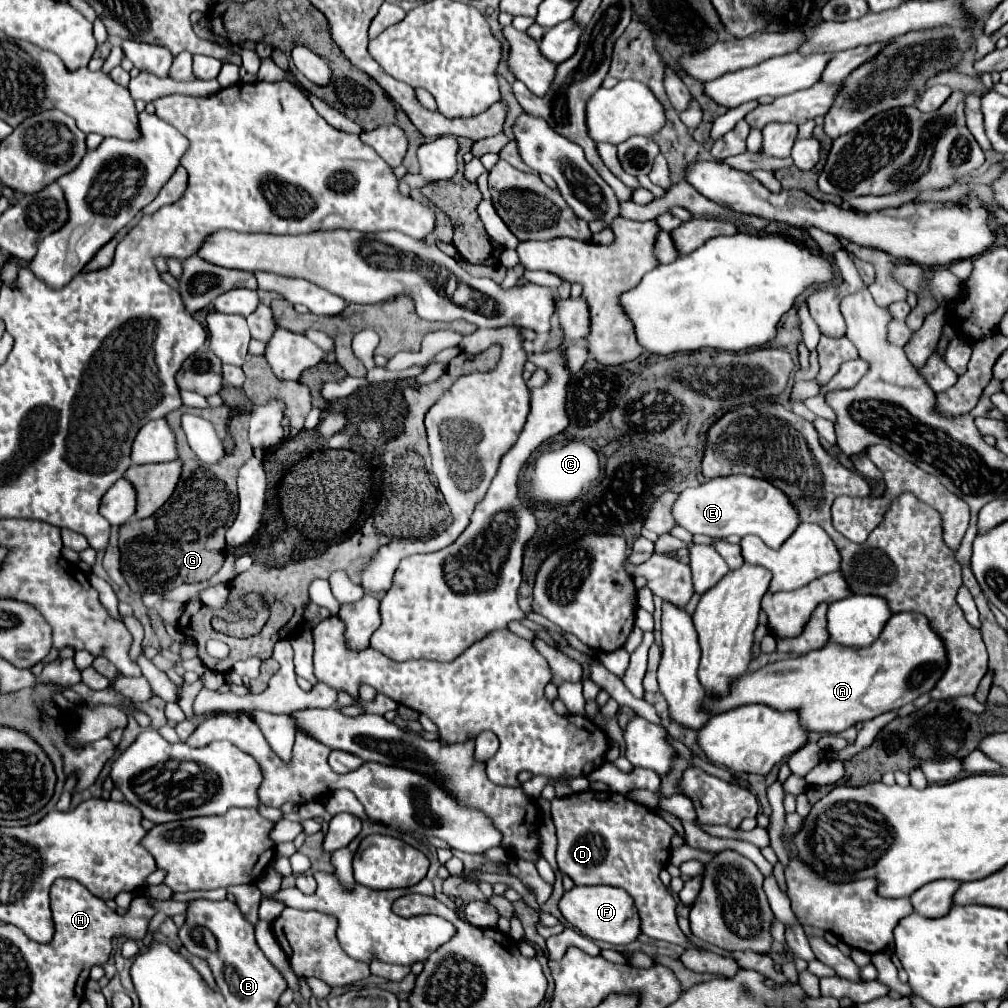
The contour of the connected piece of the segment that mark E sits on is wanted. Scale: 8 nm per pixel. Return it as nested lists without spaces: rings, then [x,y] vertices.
[[[743,474],[737,476],[725,476],[725,478],[713,478],[701,486],[683,490],[675,504],[673,504],[673,518],[675,524],[685,528],[687,532],[705,534],[711,538],[727,538],[731,534],[737,536],[759,536],[769,548],[779,548],[799,526],[799,518],[795,508],[789,500],[785,500],[785,494],[773,484],[749,478]]]

